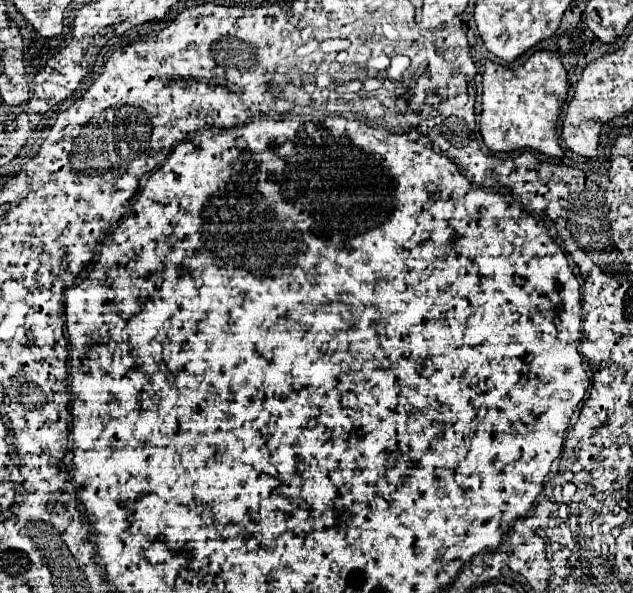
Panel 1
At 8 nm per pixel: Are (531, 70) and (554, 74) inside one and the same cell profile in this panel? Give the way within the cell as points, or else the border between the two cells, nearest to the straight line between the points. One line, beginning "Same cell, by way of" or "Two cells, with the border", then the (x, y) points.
Same cell, by way of (542, 74)

